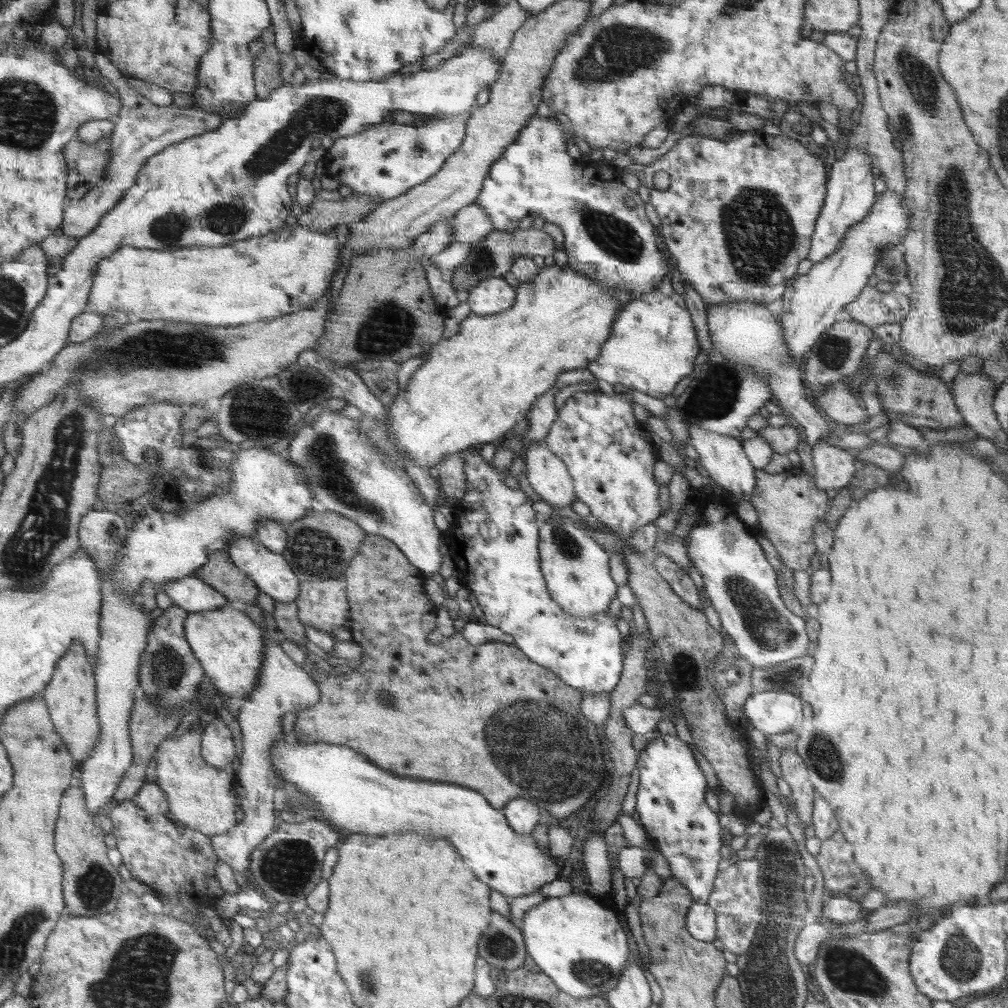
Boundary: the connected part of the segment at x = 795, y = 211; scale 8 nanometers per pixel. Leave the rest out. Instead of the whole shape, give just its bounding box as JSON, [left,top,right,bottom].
[640,131,828,306]

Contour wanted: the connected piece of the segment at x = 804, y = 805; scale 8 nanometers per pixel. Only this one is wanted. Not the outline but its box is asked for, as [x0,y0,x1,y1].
[778,748,818,825]

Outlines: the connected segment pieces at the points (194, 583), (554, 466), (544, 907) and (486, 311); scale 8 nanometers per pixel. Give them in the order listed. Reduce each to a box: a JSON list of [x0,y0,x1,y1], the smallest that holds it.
[[158,576,231,613],[525,441,576,507],[519,892,628,998],[467,277,516,316]]

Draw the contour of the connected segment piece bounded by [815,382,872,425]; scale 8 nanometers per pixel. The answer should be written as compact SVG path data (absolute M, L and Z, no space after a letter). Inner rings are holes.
M842 382L826 388L824 393L815 395L818 408L836 423L853 425L864 422L869 415L858 397L852 395L849 387Z

